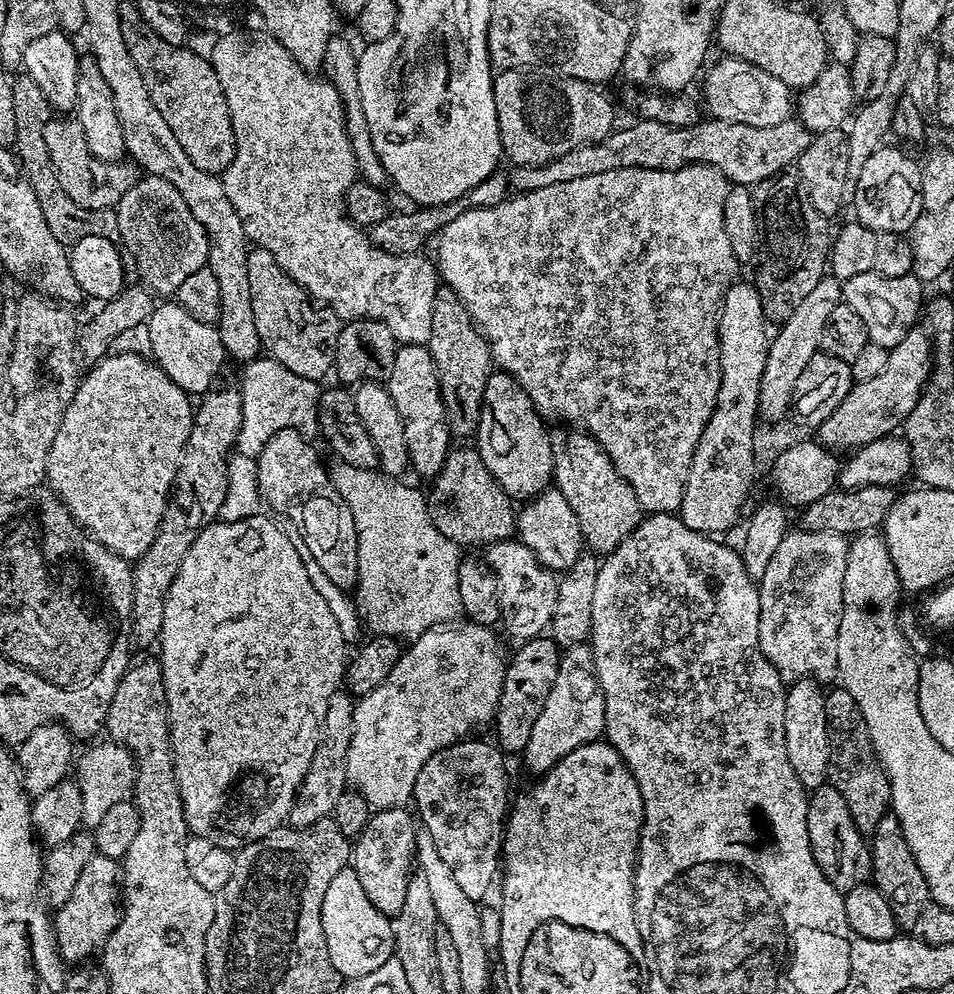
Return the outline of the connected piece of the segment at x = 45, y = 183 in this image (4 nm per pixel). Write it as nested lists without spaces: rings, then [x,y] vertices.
[[[20,74],[20,77],[17,75],[12,81],[12,97],[14,98],[14,138],[16,139],[14,151],[20,159],[21,166],[24,167],[23,179],[27,180],[34,190],[34,198],[38,198],[38,206],[42,206],[42,218],[46,218],[46,226],[50,226],[50,230],[61,238],[71,237],[89,227],[87,224],[91,222],[93,213],[87,208],[78,206],[78,202],[74,202],[74,198],[66,194],[66,190],[62,190],[62,185],[58,183],[58,174],[54,174],[50,153],[46,150],[46,138],[42,138],[42,130],[50,119],[46,94],[42,94],[42,90],[34,86],[34,82],[28,75]]]

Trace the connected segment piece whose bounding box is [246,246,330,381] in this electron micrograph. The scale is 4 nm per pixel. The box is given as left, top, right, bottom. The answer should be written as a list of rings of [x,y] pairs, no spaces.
[[[259,246],[249,251],[246,278],[250,282],[254,330],[258,330],[263,351],[286,366],[286,370],[307,380],[319,381],[320,375],[330,368],[330,332],[328,336],[324,320],[312,309],[313,301],[308,293],[276,265],[276,259],[265,248]]]

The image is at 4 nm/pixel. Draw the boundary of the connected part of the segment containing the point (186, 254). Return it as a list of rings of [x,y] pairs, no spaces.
[[[147,174],[141,175],[141,177],[137,184],[136,181],[129,183],[128,188],[121,193],[119,200],[114,205],[116,228],[120,231],[121,241],[119,240],[119,243],[127,255],[128,252],[132,255],[132,260],[136,263],[136,272],[141,276],[137,277],[153,293],[168,292],[168,294],[172,294],[175,293],[178,282],[182,282],[182,278],[186,278],[186,274],[207,265],[208,239],[204,233],[204,227],[198,222],[198,218],[194,218],[194,214],[190,214],[190,206],[186,206],[186,202],[182,202],[182,194],[178,194],[178,190],[174,190],[174,186],[170,186],[170,182]]]

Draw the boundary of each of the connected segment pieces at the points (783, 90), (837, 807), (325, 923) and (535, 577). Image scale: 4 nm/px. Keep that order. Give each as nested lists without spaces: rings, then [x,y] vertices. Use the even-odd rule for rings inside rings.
[[[729,56],[722,58],[703,73],[704,98],[713,119],[750,126],[772,126],[789,119],[792,90],[788,84],[744,59]]]
[[[825,782],[811,789],[812,797],[807,797],[806,807],[804,808],[804,830],[808,838],[808,849],[812,852],[814,862],[820,867],[820,873],[836,887],[837,890],[844,890],[857,879],[856,867],[862,864],[862,848],[860,852],[861,829],[850,818],[846,802],[838,790],[834,790],[832,785]]]
[[[351,866],[338,869],[332,877],[327,877],[328,885],[326,880],[319,893],[320,921],[328,957],[333,969],[337,973],[348,972],[344,974],[356,974],[367,969],[381,955],[380,948],[386,944],[385,939],[376,936],[376,928],[372,928],[373,904],[364,904],[366,896],[352,896],[352,875]]]
[[[519,538],[494,540],[487,545],[482,559],[489,572],[496,577],[496,605],[500,607],[500,620],[512,632],[531,633],[540,619],[550,612],[550,597],[554,591],[549,569],[544,568],[538,558]]]

